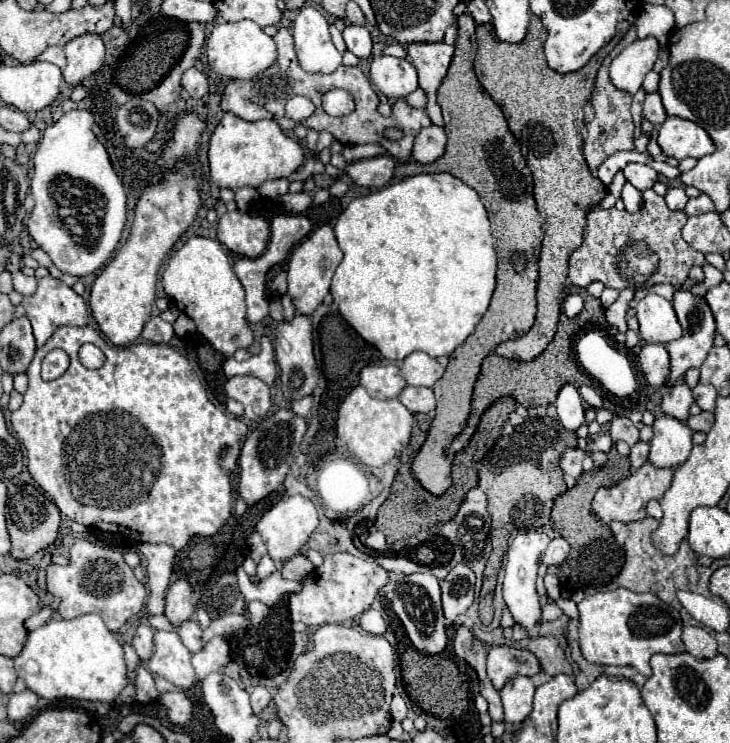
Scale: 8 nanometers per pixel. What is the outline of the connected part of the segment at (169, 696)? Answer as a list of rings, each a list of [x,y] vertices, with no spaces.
[[[183,691],[161,693],[159,701],[165,705],[171,723],[175,723],[175,725],[187,725],[191,721],[191,717],[193,717],[193,705],[191,705],[189,697]]]

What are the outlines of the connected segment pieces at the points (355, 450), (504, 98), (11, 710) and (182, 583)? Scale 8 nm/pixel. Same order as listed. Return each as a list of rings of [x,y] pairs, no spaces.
[[[357,385],[339,407],[337,437],[347,445],[349,453],[367,467],[383,467],[409,445],[413,421],[413,413],[399,399],[373,399]]]
[[[535,15],[531,17],[529,31],[525,39],[517,45],[495,39],[491,23],[483,23],[476,29],[477,79],[485,87],[485,91],[493,97],[493,101],[503,109],[511,133],[521,143],[521,153],[527,159],[527,165],[533,173],[535,183],[533,193],[537,209],[545,221],[545,239],[539,255],[535,325],[525,337],[499,343],[495,353],[501,357],[531,361],[543,353],[543,349],[551,343],[557,331],[561,301],[565,297],[563,283],[567,277],[569,255],[583,243],[587,213],[595,205],[599,205],[607,193],[607,187],[597,177],[591,175],[583,157],[583,137],[579,137],[579,129],[583,123],[583,107],[587,105],[593,93],[593,83],[601,67],[599,61],[603,61],[603,57],[609,55],[609,51],[625,36],[629,28],[627,20],[621,21],[617,26],[615,37],[585,67],[567,75],[549,69],[545,61],[543,46],[547,39],[547,31],[539,17]]]
[[[25,689],[21,693],[11,693],[9,703],[7,703],[9,719],[19,721],[19,719],[31,717],[31,713],[37,709],[37,701],[39,701],[39,697],[31,689]]]
[[[185,579],[175,581],[169,589],[167,589],[167,597],[165,597],[165,617],[169,619],[169,623],[173,627],[179,627],[181,623],[189,621],[193,617],[195,605],[191,603],[191,587]]]

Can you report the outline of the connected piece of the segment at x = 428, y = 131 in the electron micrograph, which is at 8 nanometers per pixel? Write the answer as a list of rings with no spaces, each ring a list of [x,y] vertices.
[[[429,125],[417,135],[415,147],[413,147],[413,157],[419,163],[433,163],[443,155],[445,145],[447,145],[447,137],[445,137],[443,127]]]

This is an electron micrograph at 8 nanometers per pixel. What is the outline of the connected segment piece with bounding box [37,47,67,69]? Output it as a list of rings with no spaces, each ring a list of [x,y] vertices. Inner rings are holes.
[[[49,47],[45,49],[45,53],[41,53],[41,57],[37,57],[39,61],[49,61],[49,63],[55,63],[57,67],[65,67],[65,53],[63,53],[63,47]]]

